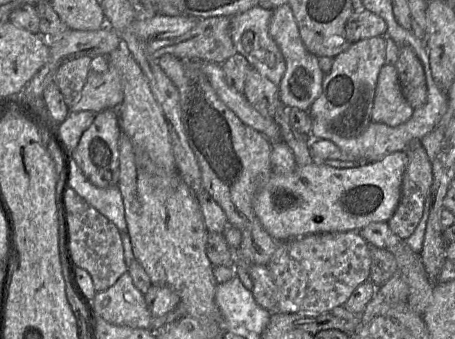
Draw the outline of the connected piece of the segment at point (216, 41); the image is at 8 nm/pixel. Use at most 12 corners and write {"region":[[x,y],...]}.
{"region":[[206,17],[181,36],[146,42],[169,53],[221,64],[236,52],[231,17]]}

